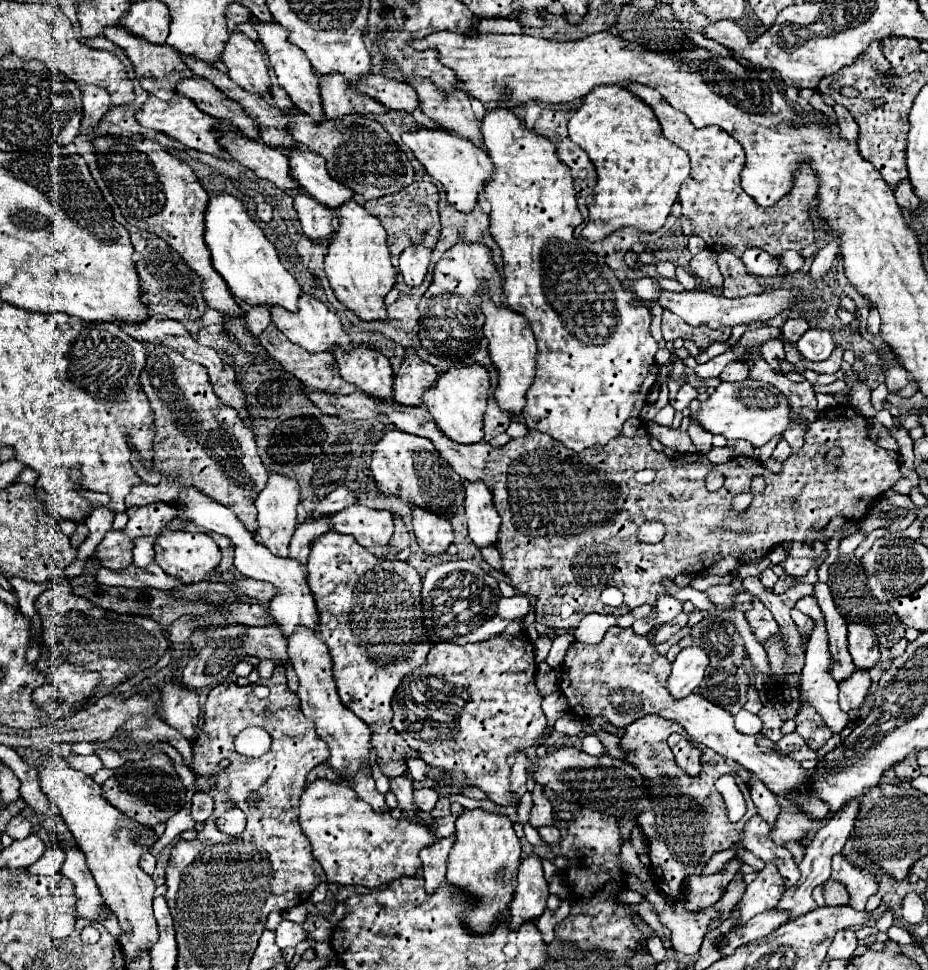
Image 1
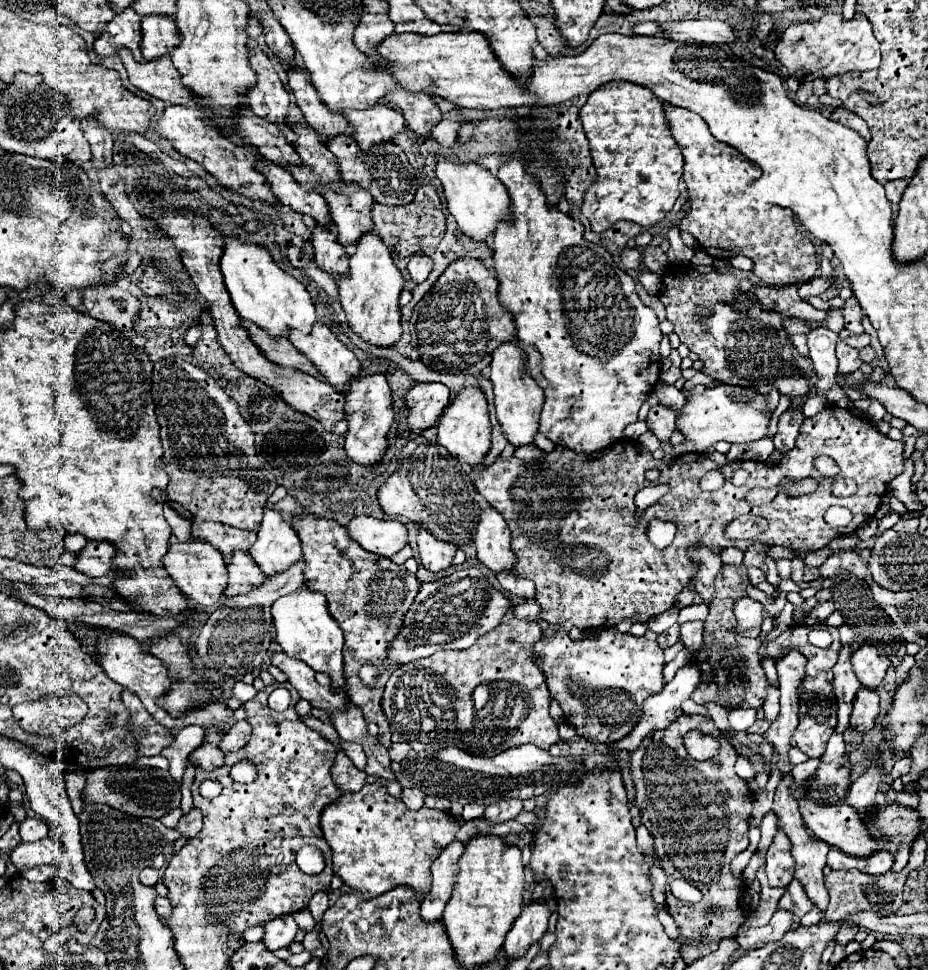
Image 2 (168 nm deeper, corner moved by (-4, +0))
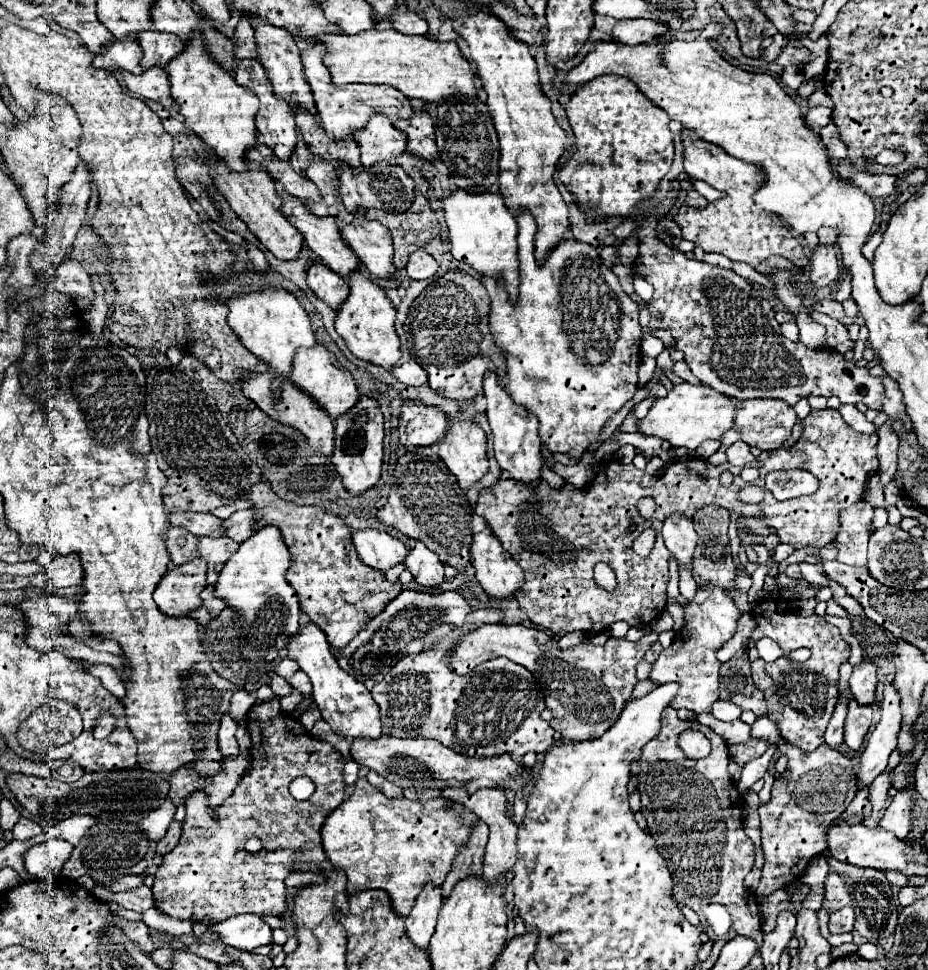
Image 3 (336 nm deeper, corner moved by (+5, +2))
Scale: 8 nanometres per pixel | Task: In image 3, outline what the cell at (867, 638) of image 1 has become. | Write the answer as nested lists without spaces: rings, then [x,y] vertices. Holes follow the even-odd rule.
[[[863,662],[853,668],[849,678],[849,688],[853,698],[861,706],[869,706],[875,702],[875,686],[877,686],[877,666],[871,662]]]

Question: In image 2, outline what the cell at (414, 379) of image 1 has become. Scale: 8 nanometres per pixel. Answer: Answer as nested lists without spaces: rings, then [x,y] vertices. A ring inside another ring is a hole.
[[[416,382],[406,394],[408,406],[408,428],[426,430],[436,426],[438,414],[450,404],[450,390],[440,382]]]

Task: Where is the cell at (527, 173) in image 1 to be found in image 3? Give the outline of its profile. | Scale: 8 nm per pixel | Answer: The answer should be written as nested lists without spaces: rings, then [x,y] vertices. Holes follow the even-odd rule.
[[[523,212],[519,224],[519,300],[511,304],[503,284],[497,284],[497,296],[491,302],[489,328],[495,344],[505,352],[507,380],[505,388],[513,402],[525,406],[539,418],[539,438],[551,454],[569,454],[579,460],[587,446],[599,436],[601,426],[611,414],[621,410],[637,392],[637,368],[641,362],[641,336],[639,306],[621,290],[619,278],[603,264],[599,252],[583,242],[565,240],[557,246],[543,266],[537,266],[533,256],[535,222],[531,214]]]

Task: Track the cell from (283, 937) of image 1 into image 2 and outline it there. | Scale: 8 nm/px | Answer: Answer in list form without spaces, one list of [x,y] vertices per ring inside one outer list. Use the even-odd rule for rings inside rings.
[[[292,914],[274,918],[274,920],[266,922],[264,928],[266,928],[266,934],[264,934],[262,942],[270,950],[278,950],[278,948],[290,946],[294,942],[294,938],[296,938],[296,932],[298,932],[298,926],[296,926]]]

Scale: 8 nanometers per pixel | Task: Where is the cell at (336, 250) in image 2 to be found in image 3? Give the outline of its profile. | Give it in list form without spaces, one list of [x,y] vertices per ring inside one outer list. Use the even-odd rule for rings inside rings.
[[[313,264],[307,272],[307,286],[333,310],[339,310],[345,302],[345,296],[349,296],[347,280],[339,274],[333,274],[327,266]]]

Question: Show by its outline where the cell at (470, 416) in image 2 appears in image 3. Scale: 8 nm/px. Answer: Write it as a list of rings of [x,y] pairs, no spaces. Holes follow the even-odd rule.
[[[455,422],[449,426],[439,448],[439,458],[445,462],[457,484],[469,490],[489,470],[487,438],[475,422]]]

